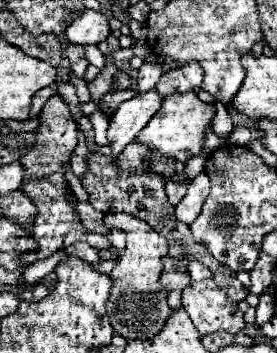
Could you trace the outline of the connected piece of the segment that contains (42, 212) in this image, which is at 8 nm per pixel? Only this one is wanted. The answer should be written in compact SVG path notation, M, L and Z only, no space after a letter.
M51 96L41 110L41 126L35 132L35 146L33 150L21 158L25 178L23 178L23 192L31 198L37 208L37 222L33 222L33 238L39 244L39 250L25 256L27 266L35 260L53 256L57 250L65 248L65 242L75 242L77 234L85 232L85 226L79 222L77 210L71 204L71 196L67 196L67 178L65 178L65 164L71 162L71 156L77 148L77 124L71 118L69 106L63 102L61 96Z

